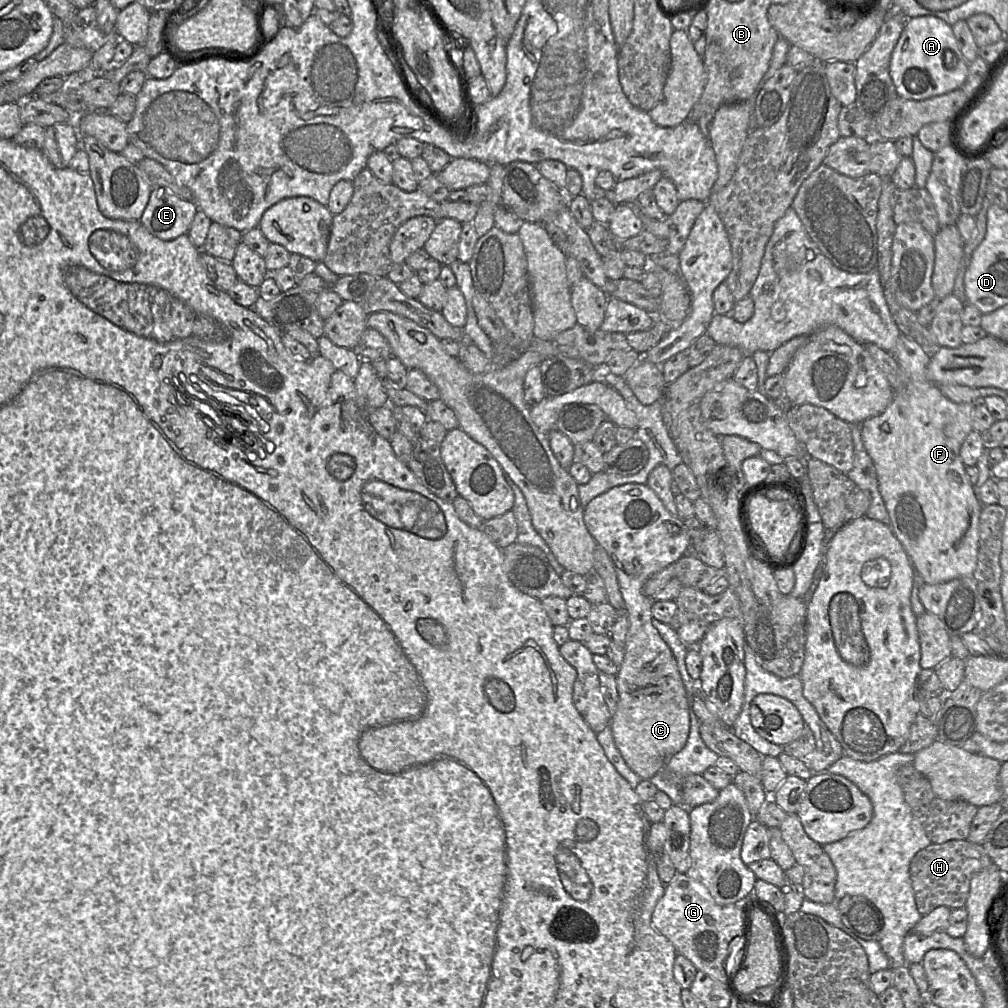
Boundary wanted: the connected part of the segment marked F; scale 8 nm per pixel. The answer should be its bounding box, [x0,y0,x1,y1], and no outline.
[861,334,983,584]

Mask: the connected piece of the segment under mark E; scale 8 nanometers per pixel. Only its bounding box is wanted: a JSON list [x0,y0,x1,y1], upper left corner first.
[139,187,197,240]

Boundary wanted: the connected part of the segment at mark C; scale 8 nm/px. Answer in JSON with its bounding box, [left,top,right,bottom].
[583,483,690,780]

